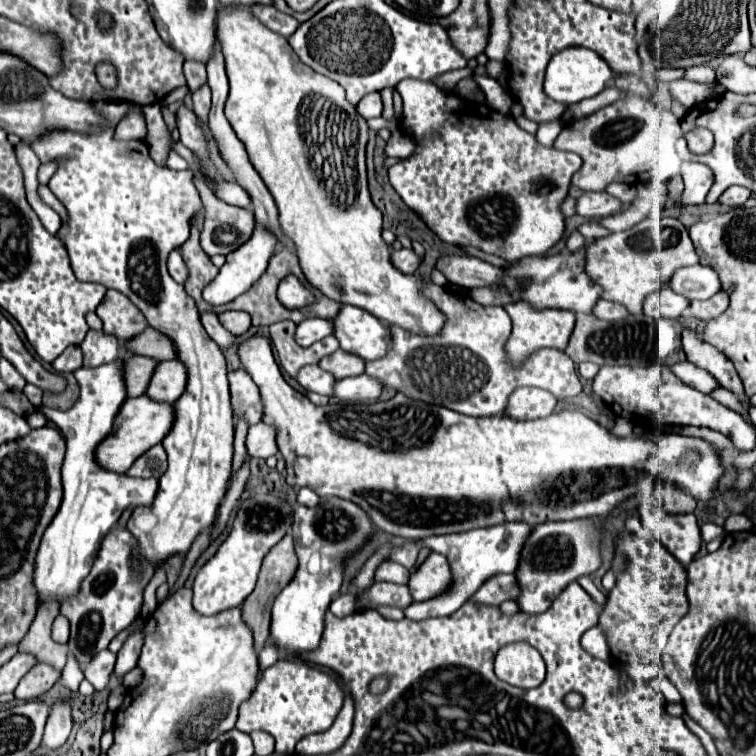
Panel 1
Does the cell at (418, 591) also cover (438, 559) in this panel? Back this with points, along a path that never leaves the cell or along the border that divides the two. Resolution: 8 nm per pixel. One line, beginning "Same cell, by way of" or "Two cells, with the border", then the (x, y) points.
Same cell, by way of (427, 571)

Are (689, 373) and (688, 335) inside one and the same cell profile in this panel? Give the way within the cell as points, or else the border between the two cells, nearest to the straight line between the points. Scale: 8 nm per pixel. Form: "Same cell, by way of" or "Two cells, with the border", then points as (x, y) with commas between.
Two cells, with the border (687, 361), (694, 363), (696, 366), (706, 369), (708, 372), (710, 372), (710, 374), (714, 376), (716, 380), (718, 380), (721, 387)

